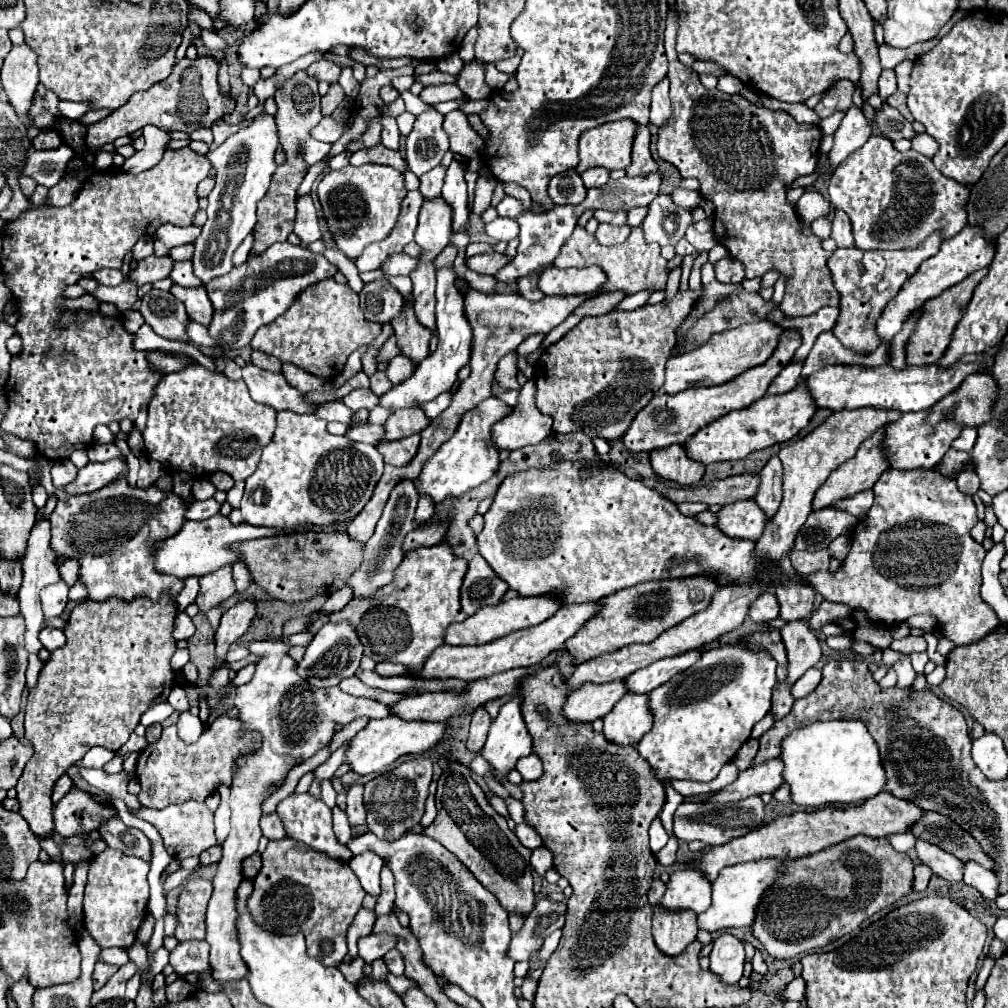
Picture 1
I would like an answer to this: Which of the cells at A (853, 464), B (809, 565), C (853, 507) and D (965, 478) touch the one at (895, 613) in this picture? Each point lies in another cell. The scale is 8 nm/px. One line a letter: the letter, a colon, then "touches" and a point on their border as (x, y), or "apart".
A: touches (879, 477)
B: touches (815, 572)
C: touches (872, 500)
D: touches (960, 489)

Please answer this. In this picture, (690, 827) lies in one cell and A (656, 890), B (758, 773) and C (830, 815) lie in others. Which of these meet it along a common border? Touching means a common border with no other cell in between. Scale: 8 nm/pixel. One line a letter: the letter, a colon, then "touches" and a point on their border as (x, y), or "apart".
A: apart
B: touches (733, 801)
C: touches (735, 837)

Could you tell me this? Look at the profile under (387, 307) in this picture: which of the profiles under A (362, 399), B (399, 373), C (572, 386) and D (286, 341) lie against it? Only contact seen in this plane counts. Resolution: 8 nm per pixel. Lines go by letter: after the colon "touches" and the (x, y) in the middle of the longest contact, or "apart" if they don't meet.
A: apart
B: apart
C: apart
D: touches (363, 313)

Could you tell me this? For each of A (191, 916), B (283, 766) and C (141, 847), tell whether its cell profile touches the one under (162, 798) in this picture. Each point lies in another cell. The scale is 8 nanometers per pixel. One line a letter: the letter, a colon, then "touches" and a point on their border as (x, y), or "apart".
A: apart
B: touches (245, 754)
C: apart

